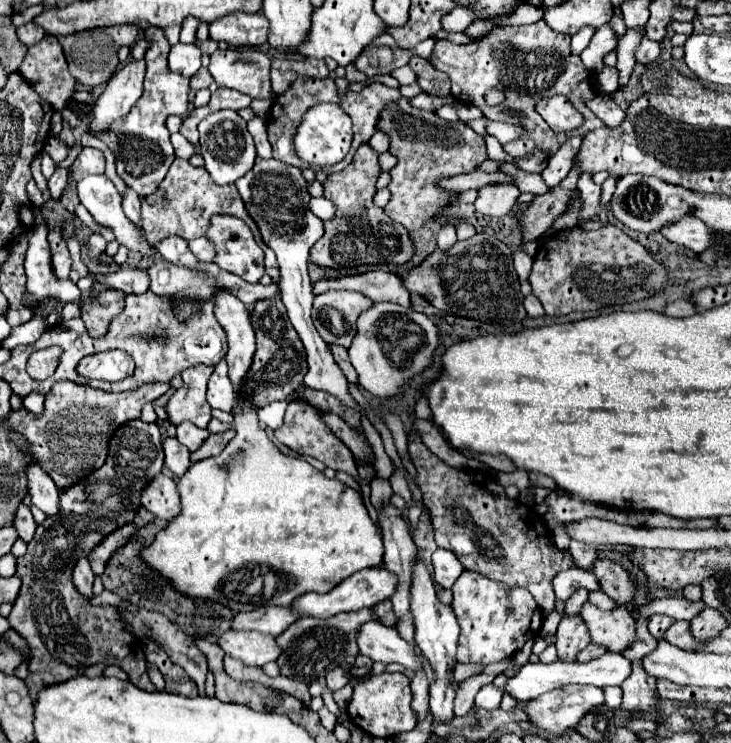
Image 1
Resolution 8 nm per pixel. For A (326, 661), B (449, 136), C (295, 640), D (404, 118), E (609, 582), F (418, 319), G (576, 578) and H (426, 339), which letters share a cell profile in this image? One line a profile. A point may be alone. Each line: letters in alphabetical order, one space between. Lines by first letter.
A C
B D
E
F H
G

